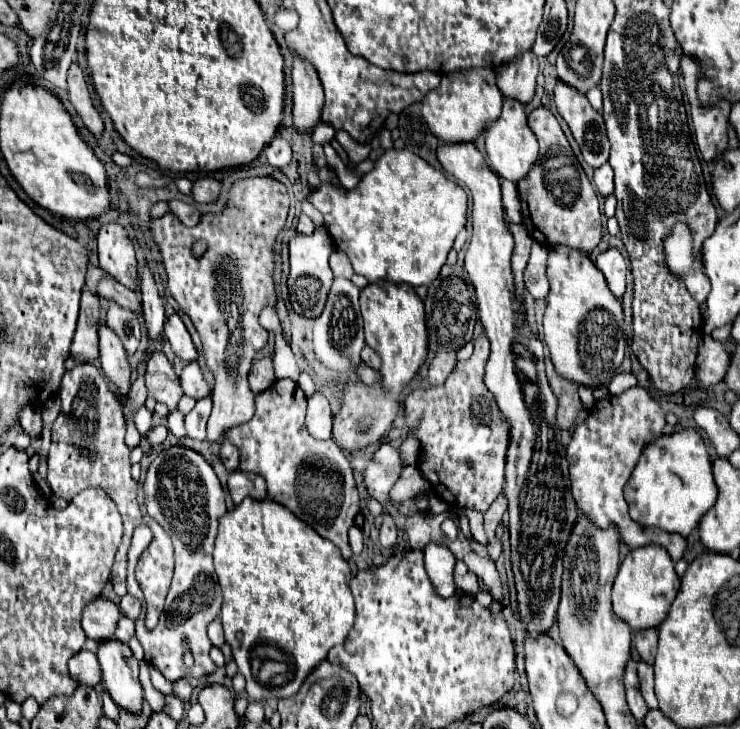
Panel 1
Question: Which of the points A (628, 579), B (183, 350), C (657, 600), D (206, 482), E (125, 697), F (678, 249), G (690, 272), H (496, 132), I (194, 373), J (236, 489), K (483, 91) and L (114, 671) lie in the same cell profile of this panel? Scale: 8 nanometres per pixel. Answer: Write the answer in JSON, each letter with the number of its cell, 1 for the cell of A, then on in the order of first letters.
{"A":1,"B":2,"C":1,"D":3,"E":4,"F":5,"G":5,"H":6,"I":7,"J":8,"K":9,"L":4}

